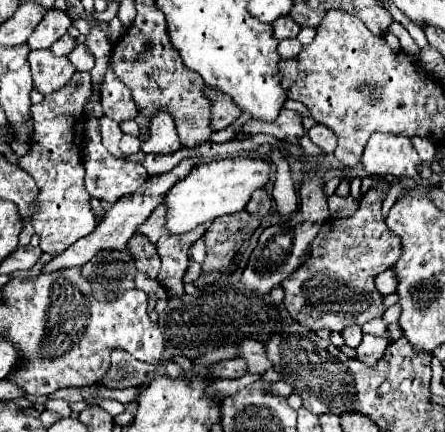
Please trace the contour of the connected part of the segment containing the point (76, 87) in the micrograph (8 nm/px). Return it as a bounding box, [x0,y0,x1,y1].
[18,72,98,255]

